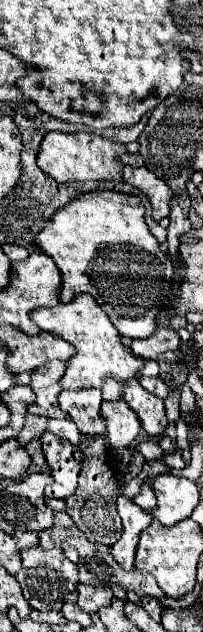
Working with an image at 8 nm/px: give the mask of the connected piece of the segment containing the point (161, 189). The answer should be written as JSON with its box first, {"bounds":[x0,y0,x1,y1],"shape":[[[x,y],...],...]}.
{"bounds":[123,166,173,222],"shape":[[[125,166],[123,170],[123,182],[139,188],[151,202],[153,206],[153,220],[159,222],[161,218],[169,216],[169,200],[173,196],[173,190],[163,182],[159,180],[151,170],[147,170],[145,166],[143,168],[131,168],[131,166]]]}

